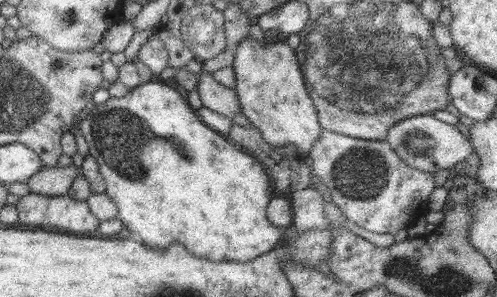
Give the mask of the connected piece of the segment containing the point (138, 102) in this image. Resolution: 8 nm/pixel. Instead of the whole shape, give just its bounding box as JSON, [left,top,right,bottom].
[79,82,292,261]

